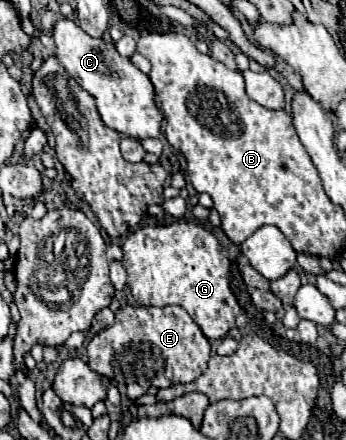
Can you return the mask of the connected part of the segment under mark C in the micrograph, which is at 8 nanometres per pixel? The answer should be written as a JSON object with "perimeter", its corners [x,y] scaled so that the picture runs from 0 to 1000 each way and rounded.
{"perimeter":[[[171,41],[153,68],[153,86],[165,100],[165,136],[199,164],[199,173],[217,177],[223,191],[269,218],[280,255],[309,291],[390,318],[465,309],[471,250],[448,232],[448,200],[431,173],[390,155],[373,132],[350,127],[327,95],[257,82],[199,41]]]}

